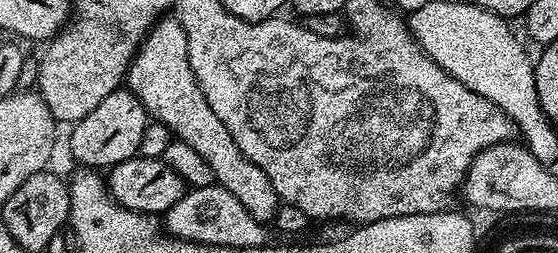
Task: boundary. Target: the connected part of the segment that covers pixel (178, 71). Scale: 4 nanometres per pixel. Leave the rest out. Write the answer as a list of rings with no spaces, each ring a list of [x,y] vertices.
[[[162,17],[154,23],[129,66],[127,87],[145,106],[146,116],[167,125],[176,138],[191,145],[191,149],[196,149],[203,161],[211,165],[216,186],[232,193],[243,204],[243,209],[260,223],[268,224],[272,220],[279,200],[271,180],[255,161],[243,157],[239,145],[235,145],[231,133],[227,133],[227,125],[223,125],[223,121],[215,117],[215,109],[207,105],[207,97],[203,97],[203,89],[199,89],[187,57],[187,33],[183,33],[183,25],[175,17]]]

